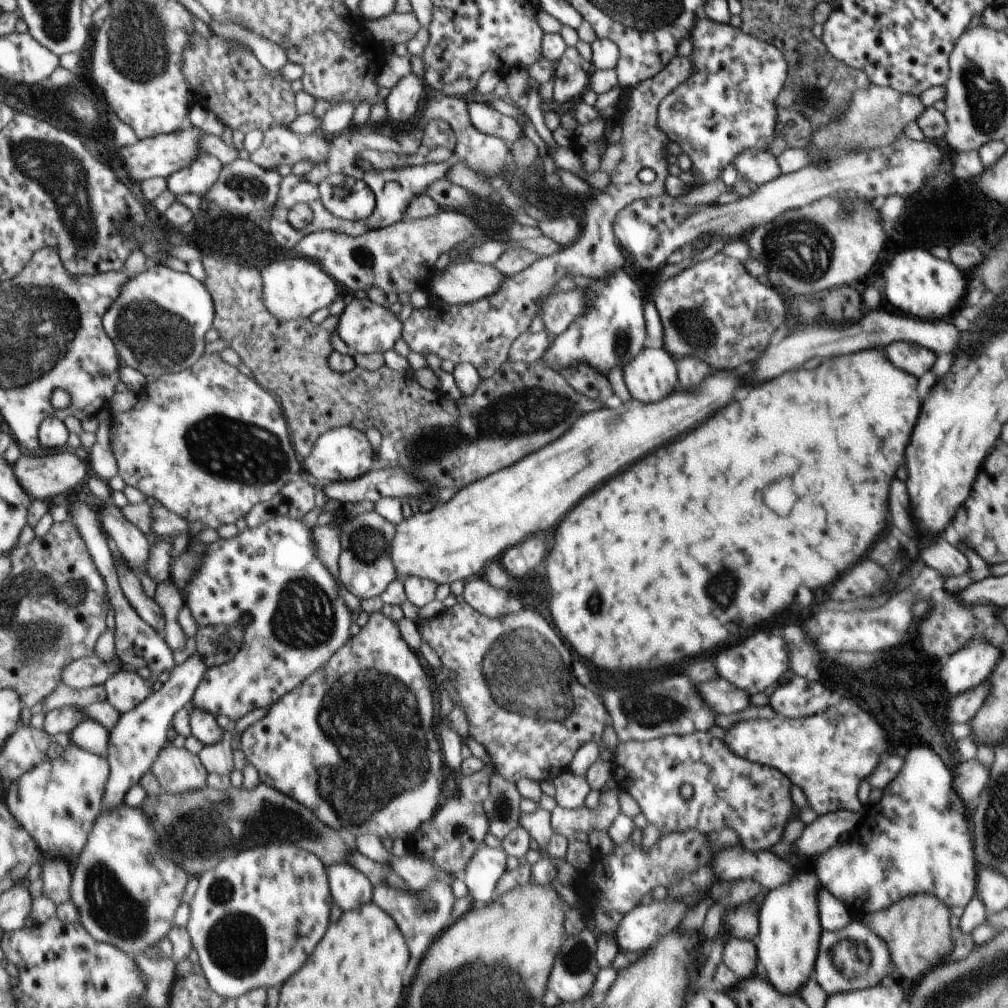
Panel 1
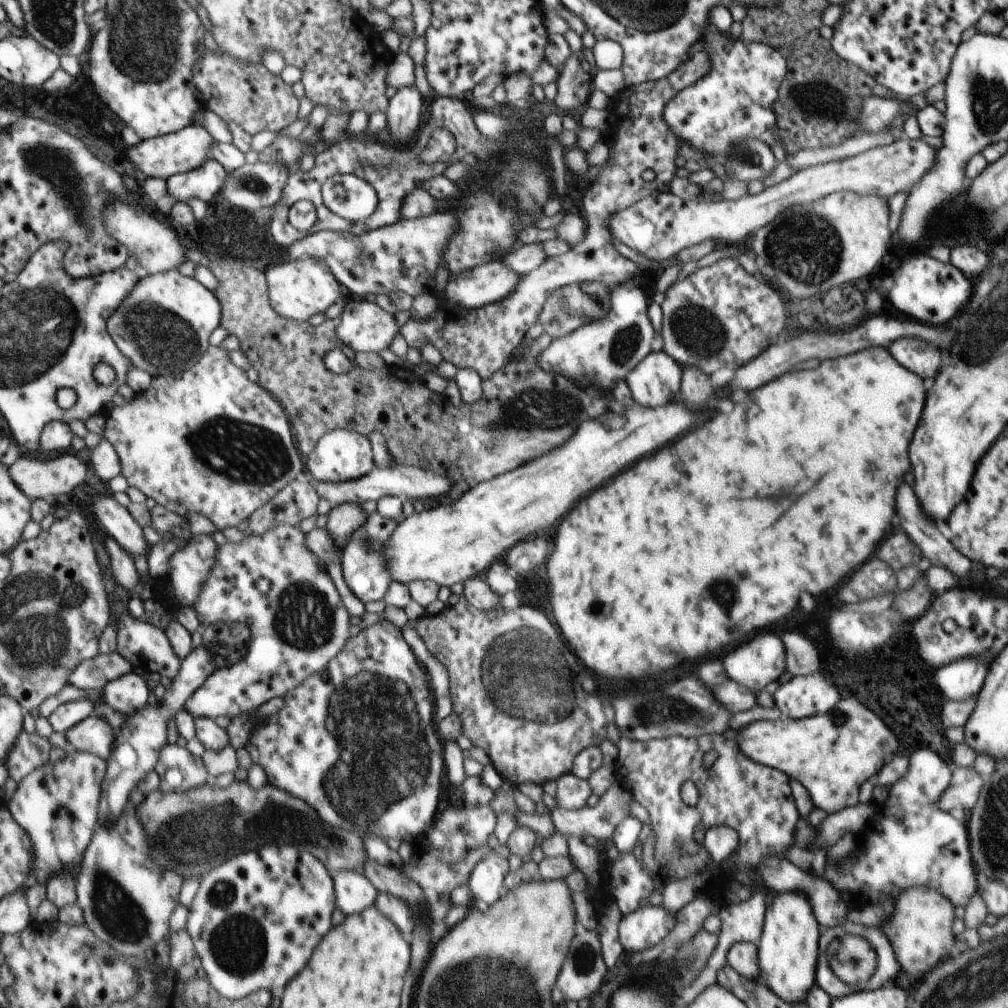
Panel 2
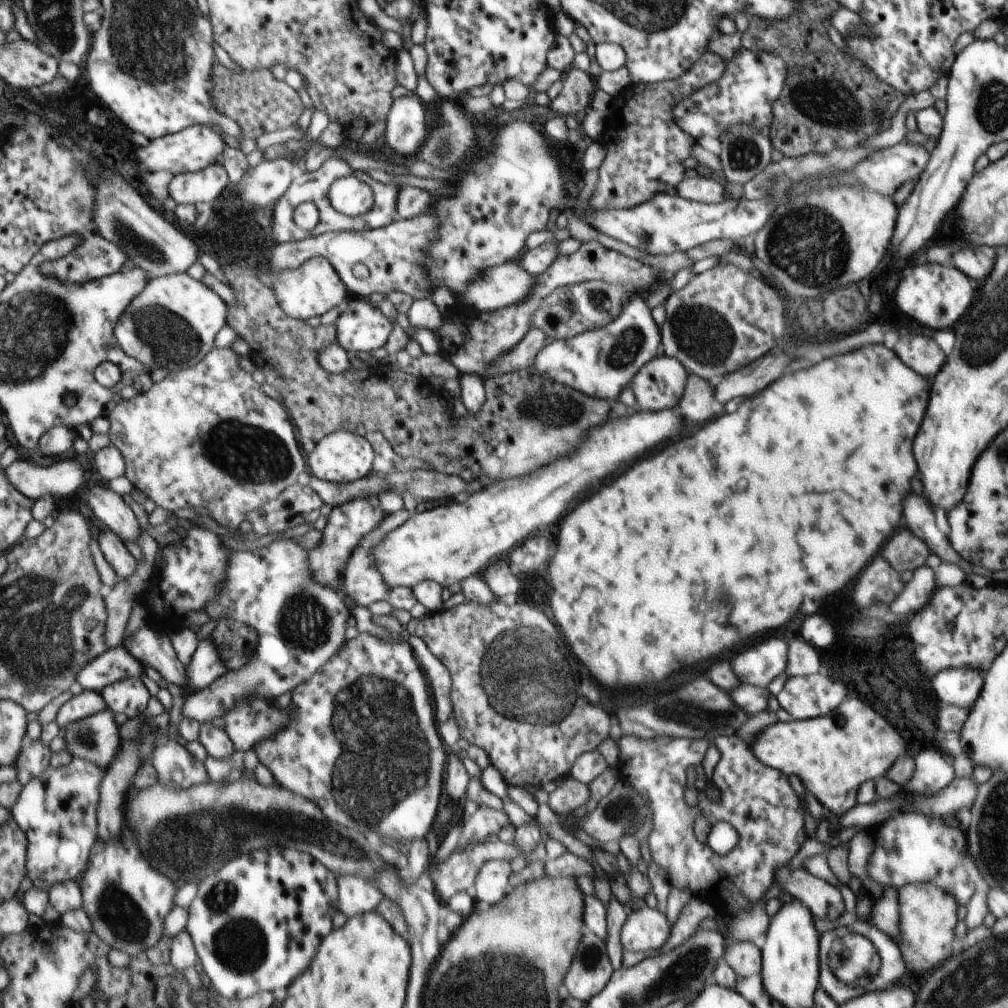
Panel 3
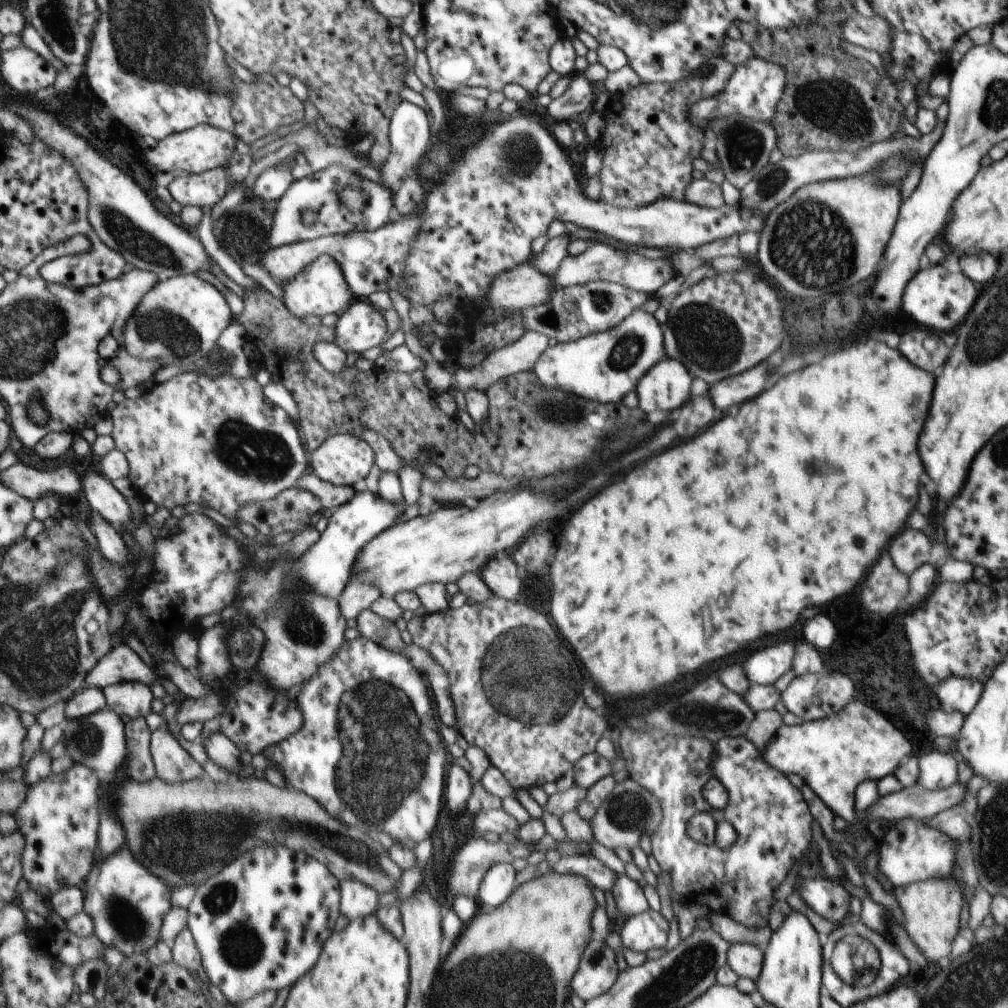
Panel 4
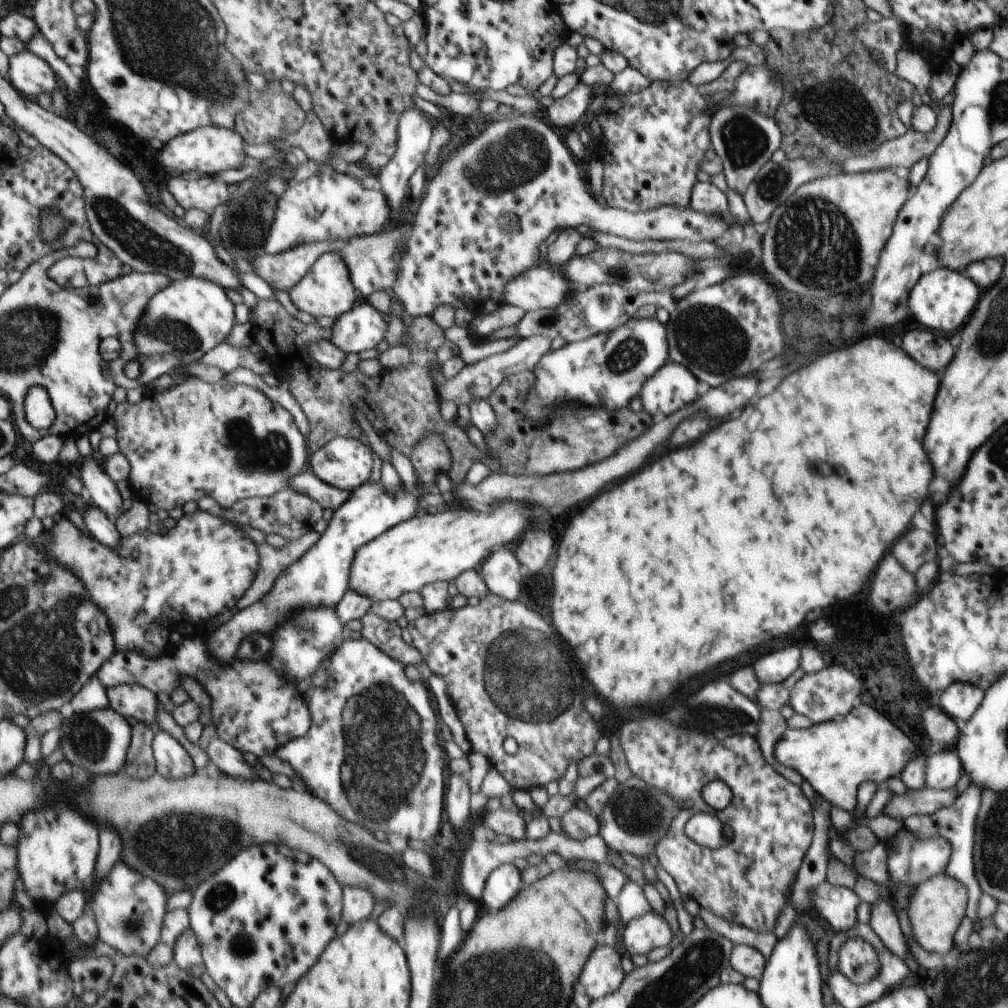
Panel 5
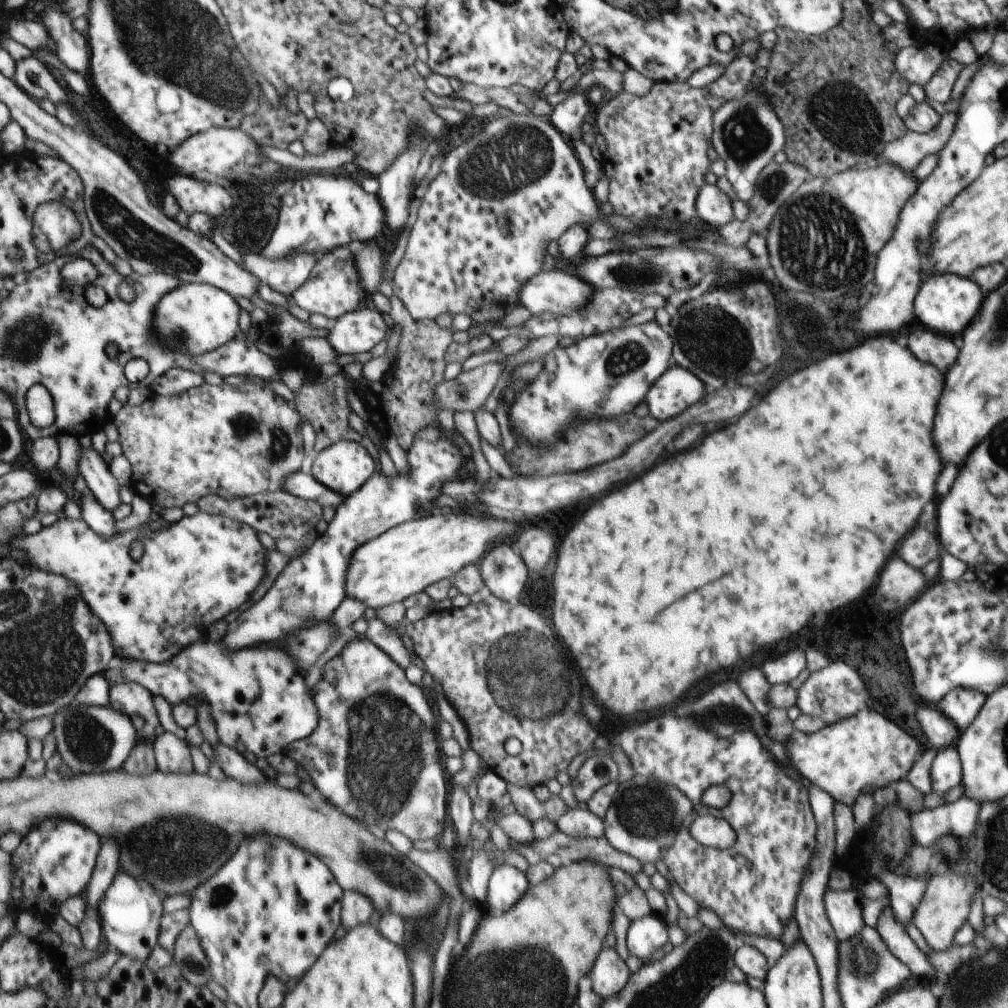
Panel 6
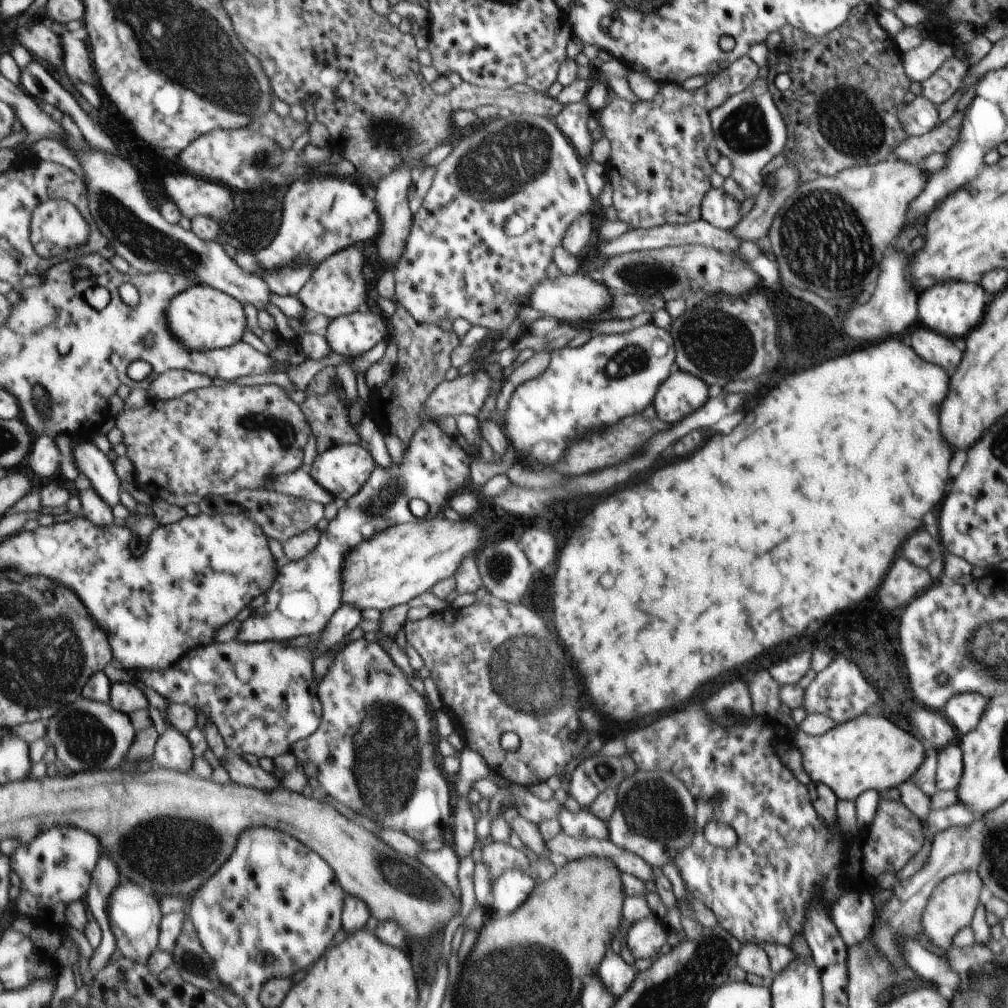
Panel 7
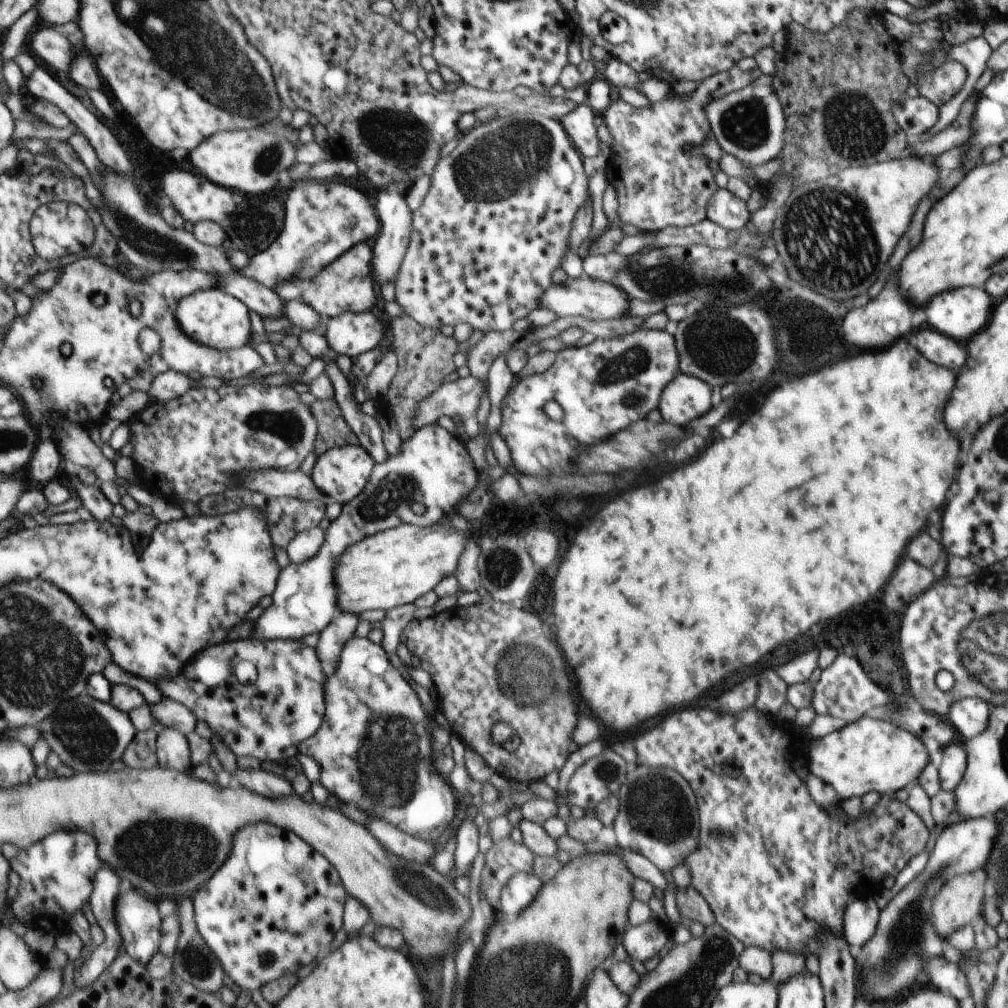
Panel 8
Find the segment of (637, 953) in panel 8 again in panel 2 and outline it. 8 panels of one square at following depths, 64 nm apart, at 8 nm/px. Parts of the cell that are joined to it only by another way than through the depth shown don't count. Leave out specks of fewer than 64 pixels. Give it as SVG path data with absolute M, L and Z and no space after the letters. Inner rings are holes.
M662 904L638 907L622 917L620 944L625 952L644 952L666 940L676 921L675 915L662 908Z

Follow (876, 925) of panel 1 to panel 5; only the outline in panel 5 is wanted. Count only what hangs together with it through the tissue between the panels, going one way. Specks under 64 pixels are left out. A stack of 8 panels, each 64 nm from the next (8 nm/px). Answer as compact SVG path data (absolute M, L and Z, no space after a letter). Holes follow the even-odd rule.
M944 872L915 886L912 896L906 911L919 945L931 953L939 955L950 953L954 946L954 932L958 930L964 914L967 913L966 900L970 900L967 886Z

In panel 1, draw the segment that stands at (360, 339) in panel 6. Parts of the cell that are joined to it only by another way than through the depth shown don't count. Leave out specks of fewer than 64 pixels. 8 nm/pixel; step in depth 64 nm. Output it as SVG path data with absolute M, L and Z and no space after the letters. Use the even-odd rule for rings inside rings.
M354 299L340 316L337 332L340 338L362 354L392 350L400 338L402 324L390 308L368 299Z

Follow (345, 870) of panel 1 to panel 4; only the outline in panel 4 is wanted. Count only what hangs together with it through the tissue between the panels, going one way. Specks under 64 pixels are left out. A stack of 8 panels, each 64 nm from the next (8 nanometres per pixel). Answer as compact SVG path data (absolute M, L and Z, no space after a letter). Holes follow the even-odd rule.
M349 879L342 882L343 914L351 921L375 914L378 892L363 882Z

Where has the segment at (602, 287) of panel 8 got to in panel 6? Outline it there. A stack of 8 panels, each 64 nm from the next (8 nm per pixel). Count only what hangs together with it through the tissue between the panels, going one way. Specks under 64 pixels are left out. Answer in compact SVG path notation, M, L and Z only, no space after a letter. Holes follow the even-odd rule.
M561 269L541 272L525 282L519 300L533 315L569 315L591 301L595 288L580 275Z

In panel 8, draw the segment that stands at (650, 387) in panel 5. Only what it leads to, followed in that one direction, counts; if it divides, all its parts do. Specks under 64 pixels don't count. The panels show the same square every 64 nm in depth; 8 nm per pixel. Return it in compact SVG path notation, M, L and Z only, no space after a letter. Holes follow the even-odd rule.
M680 373L663 390L659 411L664 421L686 429L692 421L703 417L713 408L710 396L710 385L703 379Z

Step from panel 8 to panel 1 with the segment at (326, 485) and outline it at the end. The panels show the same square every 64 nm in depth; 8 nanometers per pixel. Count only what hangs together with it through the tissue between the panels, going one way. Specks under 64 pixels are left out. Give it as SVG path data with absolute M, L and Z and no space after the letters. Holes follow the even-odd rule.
M350 426L329 430L328 434L324 434L324 438L318 440L311 456L305 459L308 472L322 483L354 481L358 476L363 477L372 468L372 460L374 452L366 433Z

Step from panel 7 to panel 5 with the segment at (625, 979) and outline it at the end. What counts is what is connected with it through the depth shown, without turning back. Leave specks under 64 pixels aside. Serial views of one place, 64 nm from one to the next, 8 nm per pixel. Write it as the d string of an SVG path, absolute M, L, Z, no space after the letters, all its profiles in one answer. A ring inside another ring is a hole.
M605 944L597 946L591 954L590 961L580 975L580 983L593 1000L614 993L623 984L626 974L620 963L621 957L614 947Z

